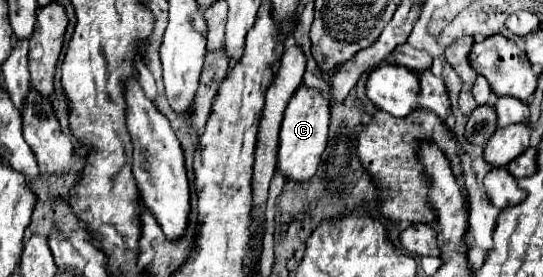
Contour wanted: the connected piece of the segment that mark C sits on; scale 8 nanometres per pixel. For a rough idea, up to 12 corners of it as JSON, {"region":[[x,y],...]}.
{"region":[[299,87],[279,133],[277,169],[307,183],[327,147],[329,103]]}

